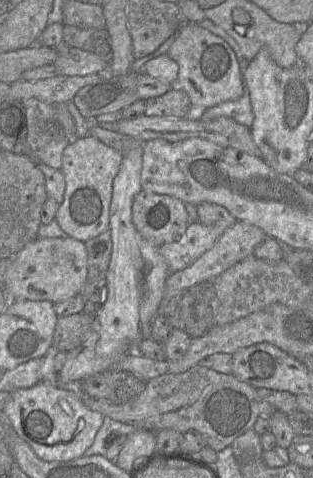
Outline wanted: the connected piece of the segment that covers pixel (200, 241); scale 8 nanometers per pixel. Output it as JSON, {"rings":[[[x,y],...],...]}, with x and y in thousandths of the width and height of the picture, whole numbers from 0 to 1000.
{"rings":[[[607,464],[588,492],[565,506],[505,519],[543,571],[591,563],[668,523],[725,477]]]}

